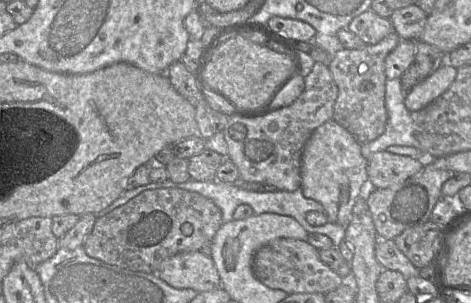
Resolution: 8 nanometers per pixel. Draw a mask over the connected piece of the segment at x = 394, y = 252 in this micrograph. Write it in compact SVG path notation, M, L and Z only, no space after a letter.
M376 232L375 255L383 269L400 272L406 279L419 276L419 269L399 250L394 239L379 237Z

